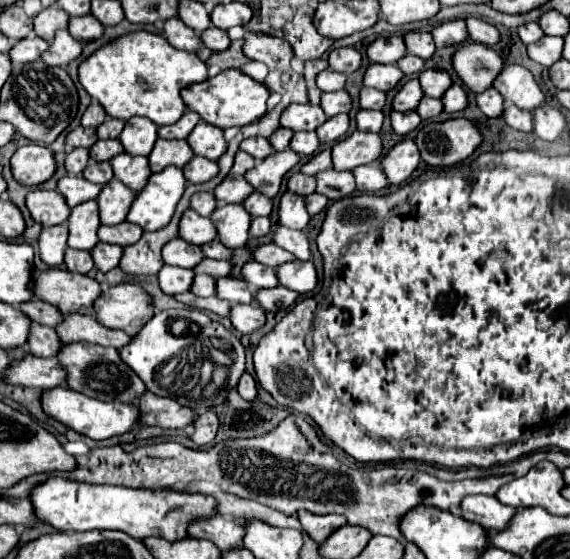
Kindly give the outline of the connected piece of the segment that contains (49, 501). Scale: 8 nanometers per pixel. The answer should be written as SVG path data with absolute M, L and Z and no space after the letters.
M50 477L38 483L30 493L34 515L42 523L50 523L58 531L92 531L92 529L120 529L134 539L164 537L176 541L186 537L190 519L198 515L214 515L216 501L208 495L184 495L174 491L128 489L114 485L74 483L64 477Z

